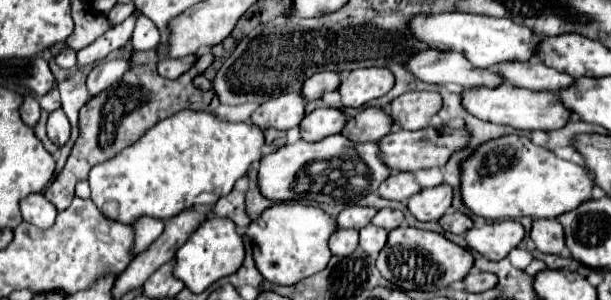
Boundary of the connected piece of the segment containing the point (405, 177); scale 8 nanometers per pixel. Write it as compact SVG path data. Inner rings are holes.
M393 172L387 180L383 180L377 194L387 200L403 202L403 200L411 198L413 194L417 194L419 190L421 190L421 186L415 182L415 176L411 172Z

